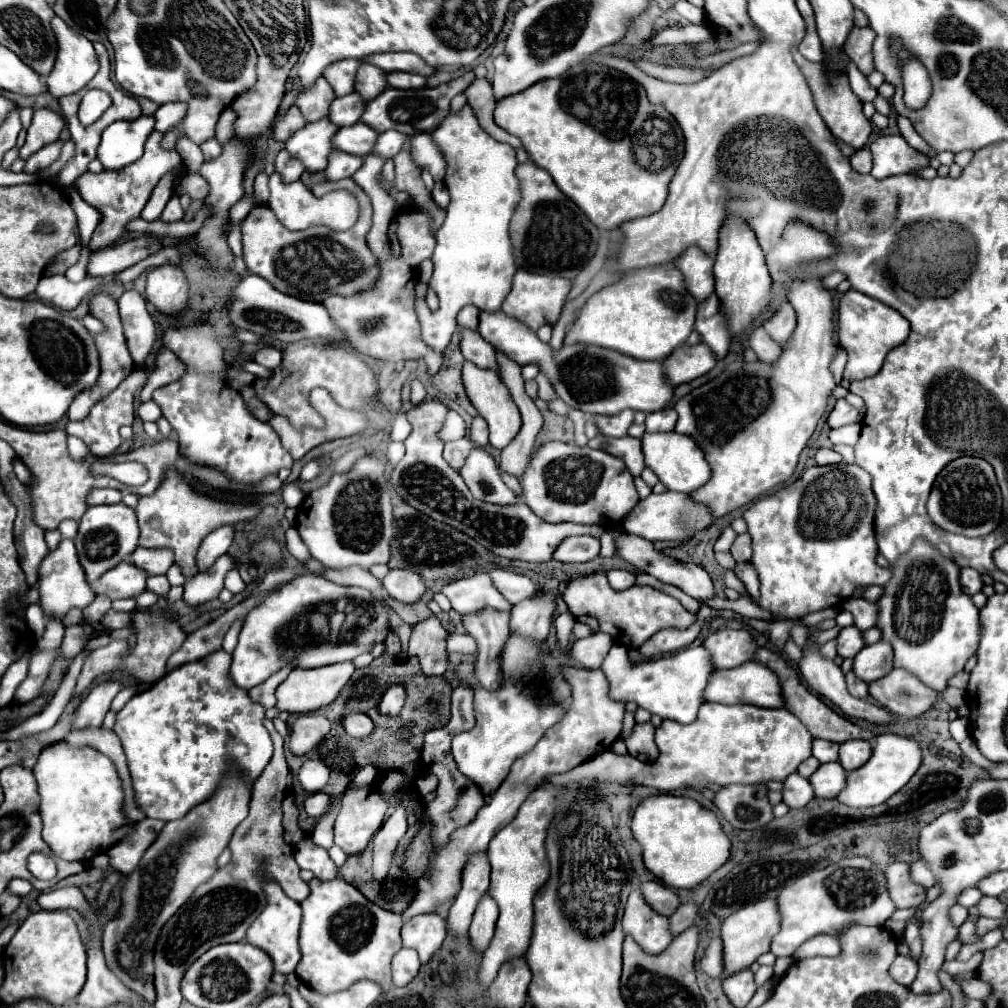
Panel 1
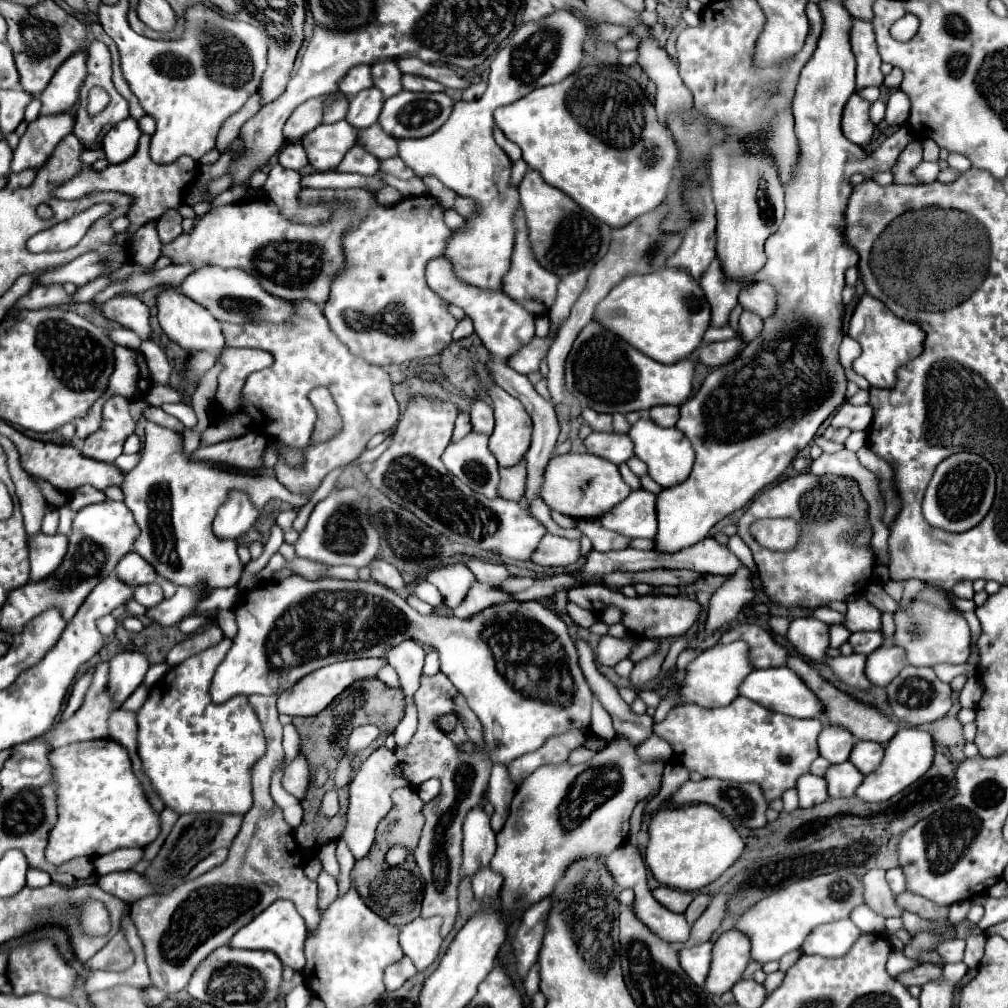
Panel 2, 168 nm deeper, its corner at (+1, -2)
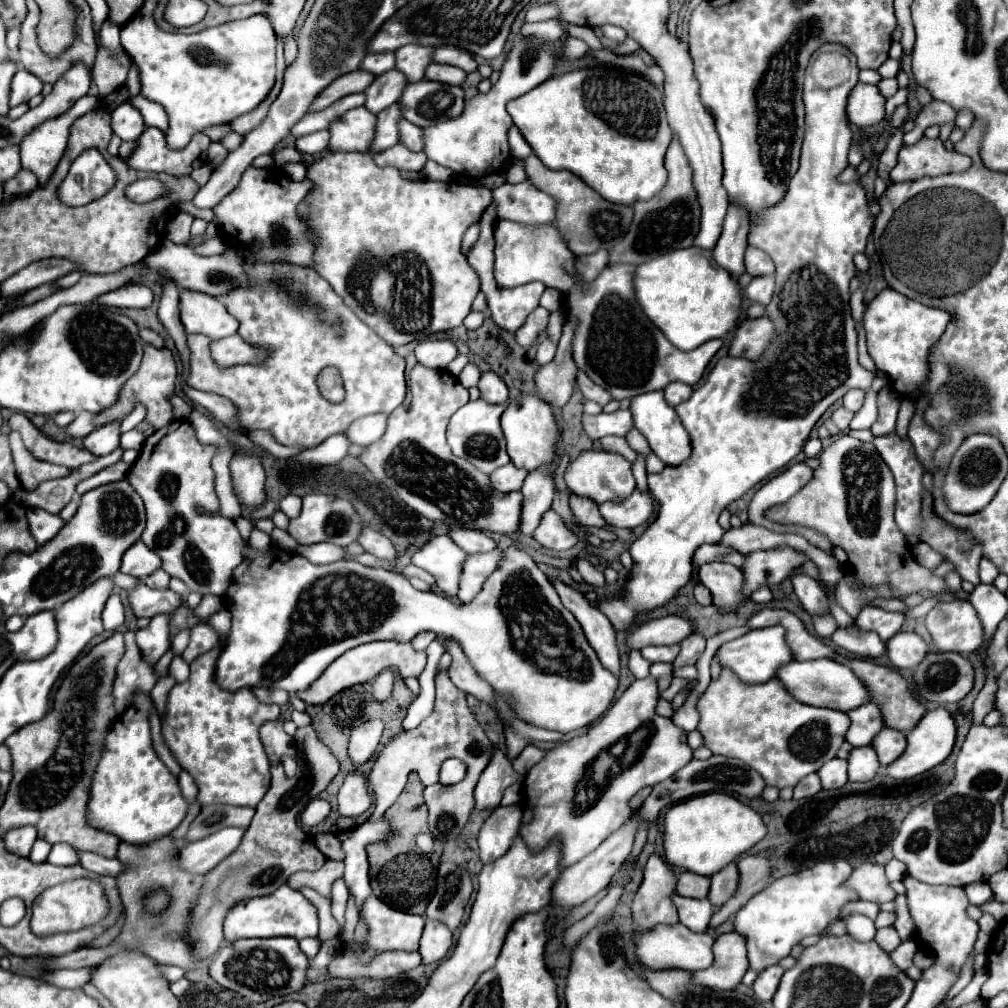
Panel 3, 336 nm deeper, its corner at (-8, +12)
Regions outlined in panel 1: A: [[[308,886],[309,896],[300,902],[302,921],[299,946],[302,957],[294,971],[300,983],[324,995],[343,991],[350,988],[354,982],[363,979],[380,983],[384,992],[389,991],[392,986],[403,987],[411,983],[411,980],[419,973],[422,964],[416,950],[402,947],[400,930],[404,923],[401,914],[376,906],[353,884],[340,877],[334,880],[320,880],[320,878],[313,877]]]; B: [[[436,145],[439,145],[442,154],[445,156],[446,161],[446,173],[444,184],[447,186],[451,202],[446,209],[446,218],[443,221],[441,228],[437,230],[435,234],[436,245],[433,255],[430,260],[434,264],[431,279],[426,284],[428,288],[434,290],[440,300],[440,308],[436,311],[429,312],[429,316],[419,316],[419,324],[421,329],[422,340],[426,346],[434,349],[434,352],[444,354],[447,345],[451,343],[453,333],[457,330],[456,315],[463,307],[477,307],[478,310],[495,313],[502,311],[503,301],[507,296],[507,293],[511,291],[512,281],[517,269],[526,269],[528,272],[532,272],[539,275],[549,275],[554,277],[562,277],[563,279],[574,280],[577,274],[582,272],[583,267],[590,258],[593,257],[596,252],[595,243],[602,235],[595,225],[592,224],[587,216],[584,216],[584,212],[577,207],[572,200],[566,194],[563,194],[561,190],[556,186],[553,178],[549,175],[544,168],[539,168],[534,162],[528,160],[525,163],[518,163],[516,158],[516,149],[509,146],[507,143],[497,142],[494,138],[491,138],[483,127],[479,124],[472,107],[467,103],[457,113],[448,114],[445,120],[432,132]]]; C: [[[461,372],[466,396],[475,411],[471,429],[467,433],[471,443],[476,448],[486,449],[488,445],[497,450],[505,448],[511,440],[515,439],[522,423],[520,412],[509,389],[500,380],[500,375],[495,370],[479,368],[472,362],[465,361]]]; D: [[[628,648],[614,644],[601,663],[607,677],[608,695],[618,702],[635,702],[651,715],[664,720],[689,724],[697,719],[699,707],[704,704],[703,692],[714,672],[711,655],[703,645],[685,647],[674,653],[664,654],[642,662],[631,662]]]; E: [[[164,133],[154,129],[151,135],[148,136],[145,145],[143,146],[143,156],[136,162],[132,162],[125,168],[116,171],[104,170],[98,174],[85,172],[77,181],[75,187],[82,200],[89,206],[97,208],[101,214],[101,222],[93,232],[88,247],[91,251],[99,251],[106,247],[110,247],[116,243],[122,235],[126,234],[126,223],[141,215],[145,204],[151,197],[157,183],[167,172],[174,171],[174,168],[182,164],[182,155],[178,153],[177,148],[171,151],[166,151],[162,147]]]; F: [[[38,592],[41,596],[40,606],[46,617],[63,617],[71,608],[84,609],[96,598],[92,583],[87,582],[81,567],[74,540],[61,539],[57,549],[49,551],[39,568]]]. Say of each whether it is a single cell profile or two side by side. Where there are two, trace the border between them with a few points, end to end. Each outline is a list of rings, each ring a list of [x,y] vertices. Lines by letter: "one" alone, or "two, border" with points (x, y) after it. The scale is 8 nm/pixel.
A: two, border (402, 947), (391, 958), (390, 970), (391, 983), (393, 985)
B: two, border (518, 163), (515, 176), (519, 199), (507, 229), (512, 257), (517, 268)
C: two, border (475, 414), (478, 414), (487, 424), (489, 444)
D: one
E: one
F: one

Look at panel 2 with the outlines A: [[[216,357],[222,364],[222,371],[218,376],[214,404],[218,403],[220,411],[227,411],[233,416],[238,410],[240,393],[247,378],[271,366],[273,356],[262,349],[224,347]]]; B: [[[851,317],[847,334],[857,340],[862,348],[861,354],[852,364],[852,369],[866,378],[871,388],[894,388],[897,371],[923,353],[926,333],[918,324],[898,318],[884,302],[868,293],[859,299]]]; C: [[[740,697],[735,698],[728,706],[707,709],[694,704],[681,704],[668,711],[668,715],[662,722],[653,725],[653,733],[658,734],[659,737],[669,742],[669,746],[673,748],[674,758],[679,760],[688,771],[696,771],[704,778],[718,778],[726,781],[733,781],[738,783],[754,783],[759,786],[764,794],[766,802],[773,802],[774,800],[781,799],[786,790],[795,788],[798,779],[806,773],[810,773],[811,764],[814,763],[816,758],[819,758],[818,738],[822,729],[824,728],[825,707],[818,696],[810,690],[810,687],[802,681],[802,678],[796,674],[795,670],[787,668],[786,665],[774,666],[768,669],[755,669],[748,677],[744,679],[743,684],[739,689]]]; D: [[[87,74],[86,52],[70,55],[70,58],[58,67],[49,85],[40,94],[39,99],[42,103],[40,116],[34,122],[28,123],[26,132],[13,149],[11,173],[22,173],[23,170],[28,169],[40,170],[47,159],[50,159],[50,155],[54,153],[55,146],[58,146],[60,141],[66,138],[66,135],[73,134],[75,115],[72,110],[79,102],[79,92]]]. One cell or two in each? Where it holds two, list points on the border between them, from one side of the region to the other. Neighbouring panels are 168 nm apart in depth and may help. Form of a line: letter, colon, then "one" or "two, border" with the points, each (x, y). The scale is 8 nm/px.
A: one
B: one
C: two, border (740, 696), (748, 697), (774, 711), (791, 717), (822, 718)
D: two, border (71, 112), (67, 110), (53, 115), (40, 115)

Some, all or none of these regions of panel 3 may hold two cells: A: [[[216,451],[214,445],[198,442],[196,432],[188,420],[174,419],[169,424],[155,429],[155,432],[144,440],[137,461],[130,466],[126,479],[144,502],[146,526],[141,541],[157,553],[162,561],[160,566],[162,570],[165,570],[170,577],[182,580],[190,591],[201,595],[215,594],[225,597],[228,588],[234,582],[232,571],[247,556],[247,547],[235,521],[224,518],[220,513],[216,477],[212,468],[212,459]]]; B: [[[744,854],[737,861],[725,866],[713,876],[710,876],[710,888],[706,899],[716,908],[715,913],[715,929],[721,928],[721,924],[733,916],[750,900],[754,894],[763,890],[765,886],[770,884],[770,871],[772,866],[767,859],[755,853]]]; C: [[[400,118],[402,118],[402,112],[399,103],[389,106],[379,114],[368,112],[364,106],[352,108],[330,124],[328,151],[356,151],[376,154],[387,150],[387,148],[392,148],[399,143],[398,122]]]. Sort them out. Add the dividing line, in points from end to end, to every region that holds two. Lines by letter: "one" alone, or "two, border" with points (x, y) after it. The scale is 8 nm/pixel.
A: one
B: two, border (736, 861), (738, 879), (735, 889), (716, 909)
C: two, border (376, 114), (374, 131), (367, 150), (368, 152)

